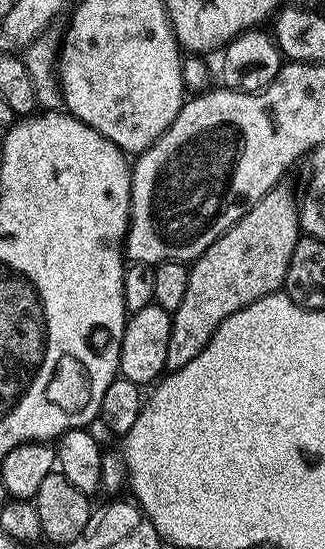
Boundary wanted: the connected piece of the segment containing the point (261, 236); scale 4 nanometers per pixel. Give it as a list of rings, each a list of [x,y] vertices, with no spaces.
[[[280,188],[272,189],[259,203],[252,205],[237,222],[225,232],[207,251],[192,262],[187,279],[187,295],[183,295],[183,303],[172,313],[173,326],[171,339],[167,339],[167,363],[165,373],[170,374],[187,367],[203,347],[215,335],[215,331],[235,311],[263,299],[267,295],[278,292],[285,284],[287,267],[291,263],[291,255],[295,251],[302,232],[299,220],[299,209],[289,197],[281,197]]]

